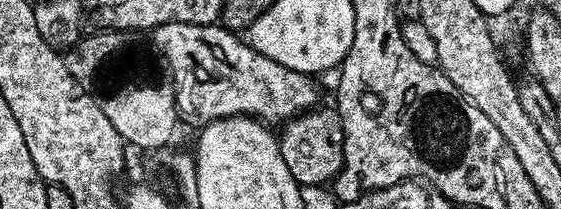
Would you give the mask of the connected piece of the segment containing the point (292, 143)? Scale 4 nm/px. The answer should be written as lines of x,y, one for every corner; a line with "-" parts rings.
336,108
321,109
306,110
304,114
290,118
284,123
282,130
285,131
279,134
283,164
287,164
300,187
332,183
343,164
343,120

